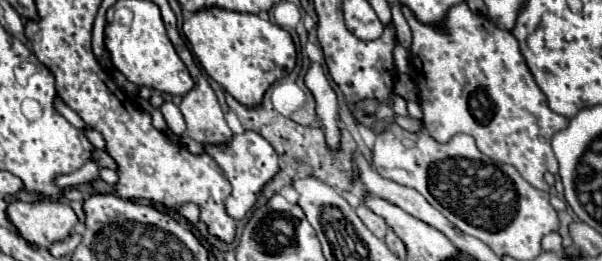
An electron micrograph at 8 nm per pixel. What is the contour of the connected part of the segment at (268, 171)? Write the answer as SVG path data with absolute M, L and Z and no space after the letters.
M244 132L236 134L228 146L206 146L206 152L218 162L218 166L226 172L232 194L226 198L226 212L234 220L242 220L246 212L256 204L262 188L276 176L280 170L280 158L274 152L274 148L256 132Z

